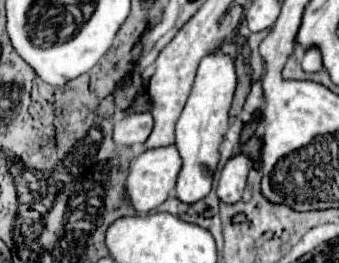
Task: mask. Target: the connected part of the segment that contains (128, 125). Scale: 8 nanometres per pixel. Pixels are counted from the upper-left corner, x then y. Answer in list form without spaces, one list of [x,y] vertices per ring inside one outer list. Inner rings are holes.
[[[150,112],[124,116],[114,124],[114,142],[118,146],[142,146],[154,128]]]

